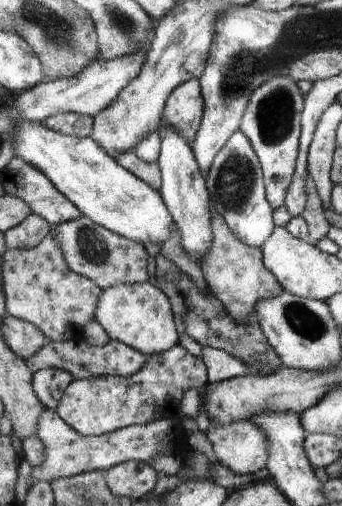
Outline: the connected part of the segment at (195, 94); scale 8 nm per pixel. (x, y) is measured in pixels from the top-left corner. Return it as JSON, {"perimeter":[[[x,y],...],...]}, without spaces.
{"perimeter":[[[188,80],[181,84],[170,99],[164,111],[164,123],[173,126],[191,144],[202,127],[204,98],[200,80]]]}

